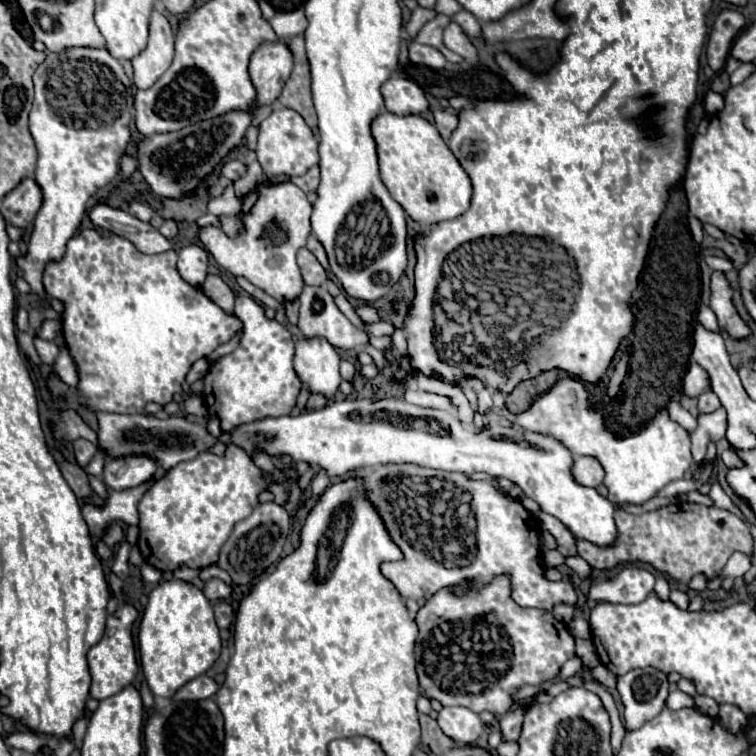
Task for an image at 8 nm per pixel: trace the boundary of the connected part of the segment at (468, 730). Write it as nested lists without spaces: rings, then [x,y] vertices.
[[[442,707],[436,721],[440,729],[456,743],[476,743],[476,739],[484,731],[480,715],[468,707]]]

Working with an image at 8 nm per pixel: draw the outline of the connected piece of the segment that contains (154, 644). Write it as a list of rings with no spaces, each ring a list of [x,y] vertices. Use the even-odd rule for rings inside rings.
[[[180,579],[162,581],[144,607],[140,631],[140,661],[146,683],[156,697],[170,699],[182,685],[206,673],[220,655],[220,633],[204,593]]]

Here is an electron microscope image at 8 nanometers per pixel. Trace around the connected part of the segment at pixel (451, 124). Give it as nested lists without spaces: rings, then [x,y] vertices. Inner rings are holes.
[[[434,111],[434,119],[436,119],[436,127],[440,131],[440,135],[448,141],[452,131],[456,129],[456,113],[450,113],[450,111]]]

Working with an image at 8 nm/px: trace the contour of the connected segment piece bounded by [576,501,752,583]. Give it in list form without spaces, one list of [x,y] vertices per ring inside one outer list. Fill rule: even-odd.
[[[678,501],[674,505],[642,515],[630,515],[622,509],[616,509],[614,521],[618,535],[616,543],[608,547],[596,547],[594,543],[576,539],[578,555],[596,569],[612,569],[622,561],[646,561],[660,571],[672,575],[680,583],[686,583],[698,573],[704,573],[708,579],[712,579],[724,569],[726,561],[734,551],[752,551],[752,537],[748,525],[734,513],[718,507]]]

